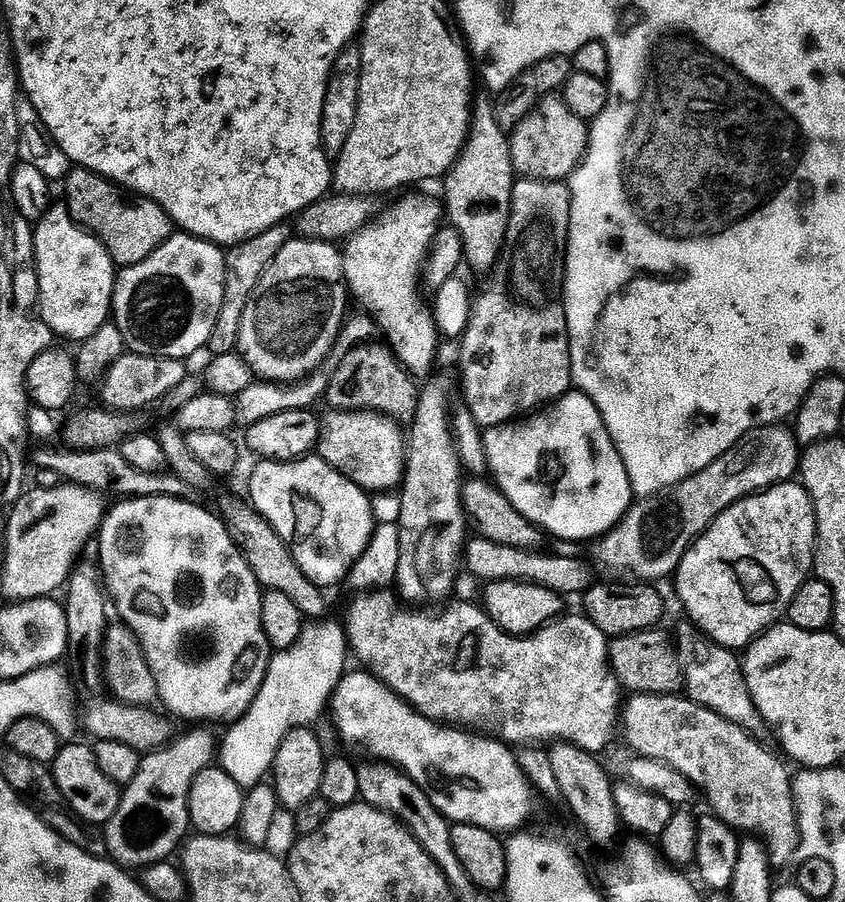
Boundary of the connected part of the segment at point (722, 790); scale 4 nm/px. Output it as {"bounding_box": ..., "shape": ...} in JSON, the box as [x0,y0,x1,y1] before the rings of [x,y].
{"bounding_box":[622,694,800,856],"shape":[[[636,694],[633,695],[631,699],[633,700],[630,701],[629,704],[627,701],[627,704],[622,710],[622,736],[624,732],[625,738],[628,739],[629,746],[633,748],[633,753],[635,753],[636,756],[645,756],[651,760],[661,760],[670,766],[674,766],[676,770],[681,772],[683,776],[687,777],[692,784],[696,785],[702,791],[703,797],[705,794],[708,798],[709,806],[712,807],[709,809],[711,809],[715,815],[719,816],[725,824],[730,825],[733,830],[741,830],[740,828],[753,828],[753,830],[756,831],[753,833],[759,834],[762,837],[769,853],[776,854],[776,852],[781,852],[782,855],[788,856],[791,852],[795,853],[797,851],[800,843],[800,830],[796,818],[796,802],[792,798],[793,779],[790,777],[790,772],[788,776],[787,770],[784,769],[785,761],[781,759],[779,755],[777,755],[778,757],[771,756],[771,754],[763,748],[765,745],[761,743],[761,741],[755,740],[755,738],[748,735],[748,733],[742,731],[734,722],[722,718],[714,710],[698,706],[693,700],[689,700],[683,695],[655,696]]]}

